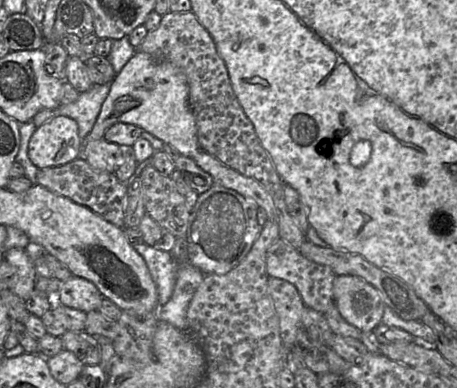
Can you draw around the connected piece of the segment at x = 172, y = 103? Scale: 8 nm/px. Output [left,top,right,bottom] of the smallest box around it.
[82,50,201,158]

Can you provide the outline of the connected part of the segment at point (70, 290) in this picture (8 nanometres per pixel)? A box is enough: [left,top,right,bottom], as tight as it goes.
[55,275,104,313]

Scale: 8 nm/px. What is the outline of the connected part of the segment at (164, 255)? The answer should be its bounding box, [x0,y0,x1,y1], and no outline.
[133,244,177,307]

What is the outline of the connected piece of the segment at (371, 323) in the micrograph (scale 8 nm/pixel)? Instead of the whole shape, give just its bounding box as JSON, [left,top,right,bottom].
[333,275,386,334]

